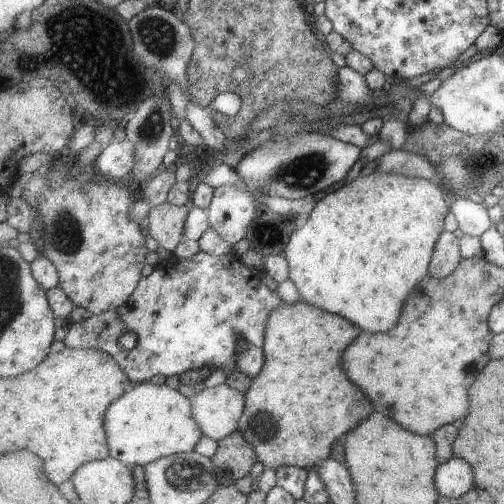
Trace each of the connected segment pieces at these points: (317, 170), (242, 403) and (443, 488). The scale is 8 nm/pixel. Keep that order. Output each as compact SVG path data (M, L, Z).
M303 133L294 141L266 141L250 150L235 167L237 174L255 185L260 185L269 195L284 198L303 198L331 188L341 182L349 170L362 158L359 145L337 140L329 133Z
M223 383L203 389L192 398L192 407L204 434L219 442L239 430L246 409L246 394Z
M454 456L446 463L440 463L435 480L441 495L452 499L461 498L475 486L473 466L467 460Z

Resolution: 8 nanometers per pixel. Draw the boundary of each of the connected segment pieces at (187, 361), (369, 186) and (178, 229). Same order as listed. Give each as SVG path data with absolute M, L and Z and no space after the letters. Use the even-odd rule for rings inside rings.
M199 250L186 259L179 259L175 266L159 264L149 276L139 281L134 293L123 306L93 315L80 323L74 322L63 342L65 346L74 349L97 349L111 354L136 385L151 380L157 374L165 377L181 376L183 372L195 368L217 366L229 374L236 367L237 340L243 338L248 344L263 349L267 321L275 309L285 304L277 289L266 286L265 282L261 282L262 278L261 270L248 267L233 254L215 256ZM129 332L136 334L136 345L132 349L125 349L119 344L119 338Z
M377 170L369 175L357 177L350 184L327 194L322 200L318 201L310 214L306 216L305 226L302 225L293 232L287 250L283 253L290 264L290 279L297 285L303 301L327 310L327 312L341 314L341 316L349 318L351 322L355 322L363 330L389 332L391 328L397 326L399 316L401 316L401 312L403 312L406 305L406 300L410 297L414 288L430 274L430 264L434 257L434 250L443 231L445 231L445 218L447 218L449 211L445 192L443 192L443 188L439 186L437 180L408 177L397 173L382 173Z
M168 200L154 206L148 216L149 235L160 246L173 252L183 242L186 220L193 207L192 201L184 205L174 205Z

